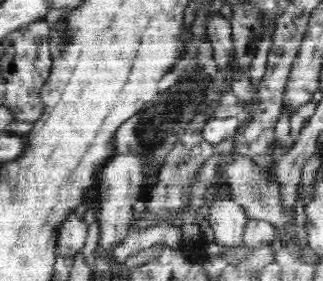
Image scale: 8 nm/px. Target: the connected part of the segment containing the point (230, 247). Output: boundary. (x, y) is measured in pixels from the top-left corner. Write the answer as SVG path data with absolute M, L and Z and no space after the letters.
M224 187L225 199L216 201L208 218L214 243L223 252L233 253L245 248L245 234L249 218L242 206L228 200L228 187Z

